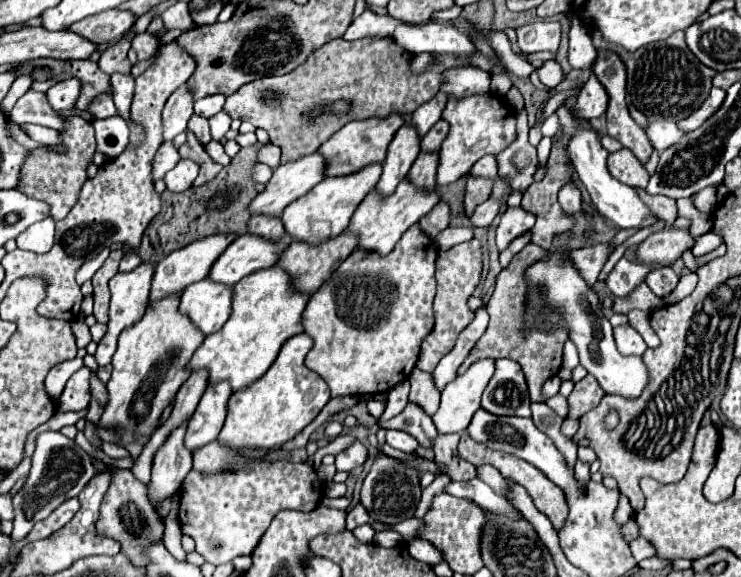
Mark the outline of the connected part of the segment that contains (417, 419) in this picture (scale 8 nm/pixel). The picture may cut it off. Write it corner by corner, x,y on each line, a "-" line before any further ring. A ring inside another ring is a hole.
412,401
404,407
400,415
396,415
394,419
380,426
384,429
408,431
412,437
418,439
420,445
426,445
426,447
432,447
432,441
436,437
436,425
432,423
432,417
426,411
420,411
420,407
416,407
416,403

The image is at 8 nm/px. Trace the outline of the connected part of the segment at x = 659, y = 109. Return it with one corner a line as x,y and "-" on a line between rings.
676,31
674,35
670,35
668,39
664,39
660,43
650,43
646,47
640,47
634,53
628,53
616,45
604,47
604,49
616,53
622,59
622,63
626,65
626,73
628,73
626,91
632,99
632,105
638,111
642,111
648,117
648,121
656,121
656,119
680,121
680,119
686,119
710,95
712,79
714,79
716,71
704,67
692,55
692,51
688,51
682,31

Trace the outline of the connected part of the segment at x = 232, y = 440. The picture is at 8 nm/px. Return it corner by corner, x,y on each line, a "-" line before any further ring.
304,333
288,339
272,367
244,391
232,393
228,403
226,423
218,435
218,443
232,449
264,449
272,451
292,441
308,423
316,419
322,407
330,399
328,385
320,381
312,369
306,367
304,359
312,347
312,339

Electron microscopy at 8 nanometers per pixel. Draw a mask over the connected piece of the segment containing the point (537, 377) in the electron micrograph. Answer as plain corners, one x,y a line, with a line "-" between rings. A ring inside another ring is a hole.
534,243
526,245
518,255
512,257
512,261
508,263
508,267
504,267
498,275
496,275
496,285
494,285
494,293
492,297
488,299
486,303
486,309
490,313
490,323
488,323
488,329
486,333
478,339
476,347
468,353
468,357
464,359
462,367
458,369
458,373
464,373
468,369
468,363
474,363
476,359
484,359
484,357
510,357
514,361
518,361
524,369
524,375
526,375
526,383
528,383
528,389
530,389
530,399
532,401
544,401
542,393
540,393
540,387
546,379
554,377
562,365
562,349
564,349
564,343
568,339
566,331
560,329
560,315
556,313
550,313
548,317
544,319
536,320
536,329
526,335
526,337
520,337
520,321
522,321
522,311
524,311
524,299
526,299
526,283
522,279
522,273
524,269
538,261
538,259
544,259
546,251
536,247
-
542,321
550,321
554,323
554,333
542,333
542,329
538,329
538,325

